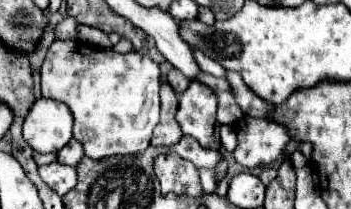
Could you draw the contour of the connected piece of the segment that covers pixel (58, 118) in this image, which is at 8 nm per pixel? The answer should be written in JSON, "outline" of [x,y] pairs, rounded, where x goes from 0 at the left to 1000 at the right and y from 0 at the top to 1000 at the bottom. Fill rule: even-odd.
{"outline":[[[111,464],[66,579],[66,656],[105,732],[157,732],[197,684],[202,598],[208,560],[191,502]]]}

